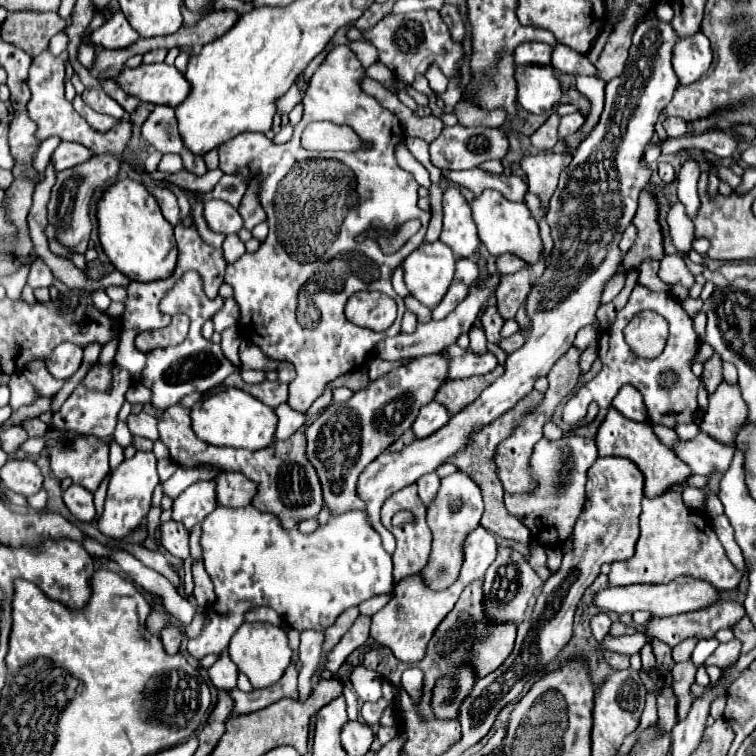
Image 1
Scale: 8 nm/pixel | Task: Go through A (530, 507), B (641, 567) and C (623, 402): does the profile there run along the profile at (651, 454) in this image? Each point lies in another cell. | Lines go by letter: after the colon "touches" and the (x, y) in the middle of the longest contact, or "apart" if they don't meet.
A: touches (596, 447)
B: touches (664, 492)
C: touches (626, 416)

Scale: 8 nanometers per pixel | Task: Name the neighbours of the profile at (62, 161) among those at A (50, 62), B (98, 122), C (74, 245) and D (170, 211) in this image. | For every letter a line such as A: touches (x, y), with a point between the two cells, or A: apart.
A: touches (81, 144)
B: apart
C: touches (76, 164)
D: apart

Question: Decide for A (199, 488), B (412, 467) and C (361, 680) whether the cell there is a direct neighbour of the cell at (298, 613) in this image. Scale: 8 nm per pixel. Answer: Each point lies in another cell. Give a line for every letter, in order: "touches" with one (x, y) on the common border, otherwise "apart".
A: touches (209, 514)
B: touches (376, 532)
C: apart

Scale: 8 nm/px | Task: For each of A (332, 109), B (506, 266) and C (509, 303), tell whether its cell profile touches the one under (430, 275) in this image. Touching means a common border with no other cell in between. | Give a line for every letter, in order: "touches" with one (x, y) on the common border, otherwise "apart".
A: touches (411, 251)
B: apart
C: apart

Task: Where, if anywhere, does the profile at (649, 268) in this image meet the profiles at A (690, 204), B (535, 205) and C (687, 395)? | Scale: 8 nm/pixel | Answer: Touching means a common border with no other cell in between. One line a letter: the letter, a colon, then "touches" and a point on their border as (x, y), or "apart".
A: apart
B: apart
C: touches (650, 289)

